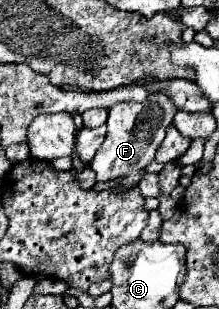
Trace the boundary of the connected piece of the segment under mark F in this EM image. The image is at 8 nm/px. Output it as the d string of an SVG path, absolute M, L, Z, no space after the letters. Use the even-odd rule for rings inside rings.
M149 92L145 104L139 104L139 102L115 104L109 110L105 142L101 144L101 150L91 160L91 170L97 174L97 182L111 180L115 176L125 176L117 188L119 190L133 188L133 184L141 180L143 168L153 160L161 140L165 138L167 126L173 122L175 112L177 108L175 104L171 104L171 98L167 98L165 94L155 94L155 92Z

